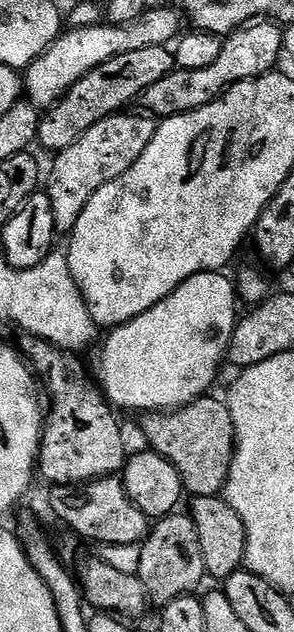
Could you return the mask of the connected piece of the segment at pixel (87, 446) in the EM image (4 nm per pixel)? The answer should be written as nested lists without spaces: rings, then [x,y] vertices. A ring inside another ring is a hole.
[[[33,336],[23,337],[20,350],[28,359],[35,375],[40,379],[41,385],[50,393],[48,398],[48,413],[44,418],[42,427],[42,444],[38,455],[37,473],[42,474],[54,488],[74,488],[79,484],[89,484],[95,478],[114,476],[125,467],[128,457],[126,450],[126,438],[122,435],[122,426],[118,423],[119,415],[115,407],[111,406],[106,395],[103,394],[101,385],[93,377],[86,378],[88,366],[81,362],[77,353],[62,350],[59,346],[53,346],[51,342],[45,342],[43,338]]]

